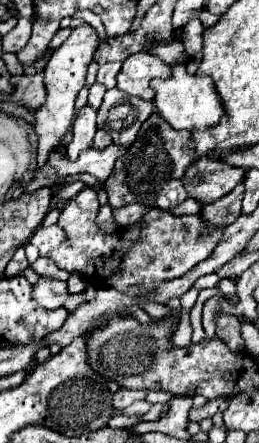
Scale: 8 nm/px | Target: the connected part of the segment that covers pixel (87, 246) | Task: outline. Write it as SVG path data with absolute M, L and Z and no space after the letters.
M84 187L64 205L58 225L64 227L68 239L50 253L50 259L54 259L60 269L70 273L76 271L84 279L102 281L102 287L114 287L120 293L128 293L130 287L138 287L138 291L134 291L136 299L148 299L148 295L154 293L162 281L176 279L200 261L208 259L222 235L222 229L210 229L210 233L204 235L204 223L200 215L176 217L170 211L150 209L140 221L142 231L138 239L128 241L124 231L104 233L98 227L98 209L100 205L94 187Z

